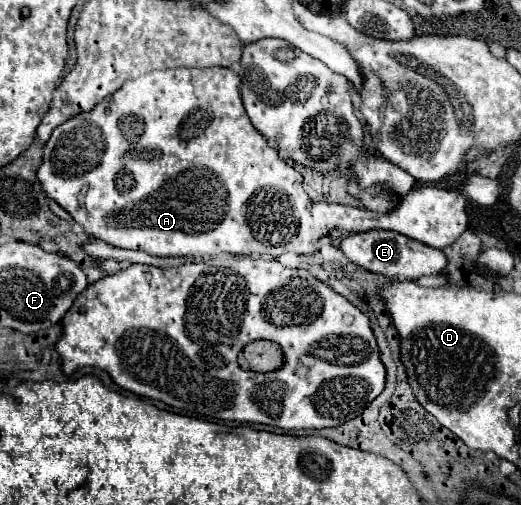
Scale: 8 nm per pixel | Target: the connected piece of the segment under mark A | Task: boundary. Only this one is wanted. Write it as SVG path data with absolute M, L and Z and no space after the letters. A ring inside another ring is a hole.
M226 67L166 69L126 81L92 111L80 113L54 129L44 145L44 163L38 169L38 175L40 183L44 183L44 193L62 205L74 221L96 239L122 249L140 249L158 257L178 255L198 259L216 257L218 253L276 257L292 251L310 255L338 237L370 229L390 229L430 247L444 249L466 231L468 201L494 205L504 193L498 179L474 173L462 189L416 185L390 213L376 213L350 205L312 203L302 187L302 175L286 165L278 151L254 129L242 105L240 79Z

